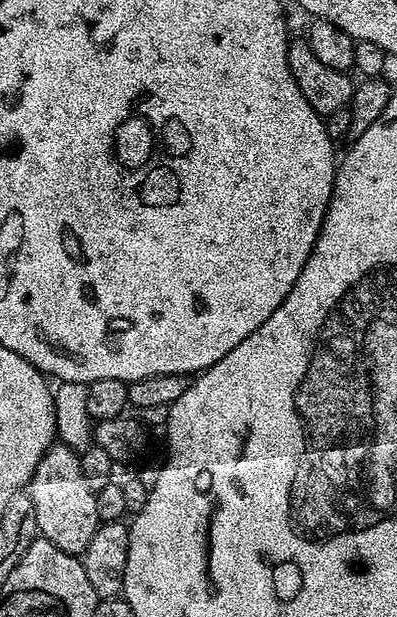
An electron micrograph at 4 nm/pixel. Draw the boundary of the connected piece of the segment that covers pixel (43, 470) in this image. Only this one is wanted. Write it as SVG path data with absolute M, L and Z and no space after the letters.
M61 442L51 444L44 458L40 458L40 466L36 466L28 485L41 539L52 542L52 546L60 546L60 550L68 554L81 557L100 523L94 494L92 486L88 486L88 478L84 478L84 470L80 470L79 453Z

